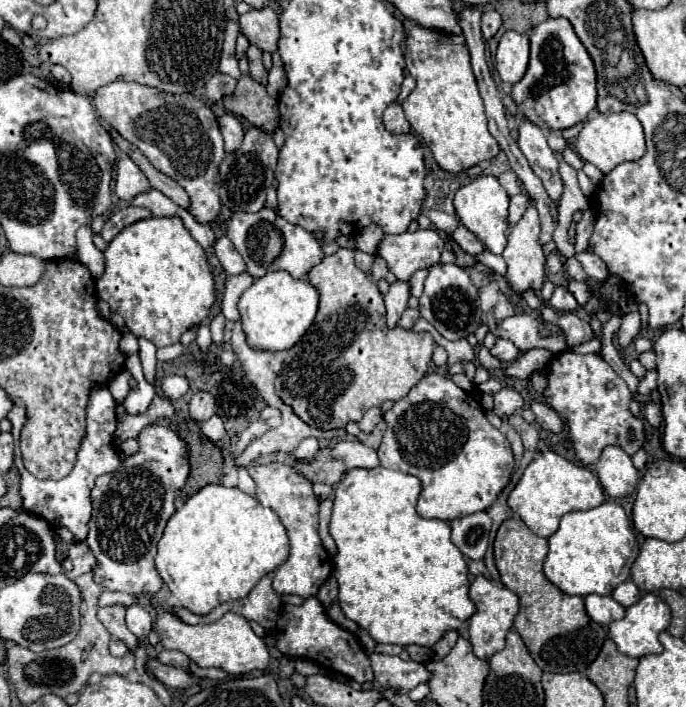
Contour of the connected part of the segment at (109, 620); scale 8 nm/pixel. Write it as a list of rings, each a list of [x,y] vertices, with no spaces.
[[[100,607],[98,611],[98,619],[102,621],[102,625],[110,631],[110,635],[118,637],[120,641],[124,641],[128,645],[128,649],[134,649],[138,645],[136,635],[132,635],[132,631],[126,627],[124,623],[124,607]]]

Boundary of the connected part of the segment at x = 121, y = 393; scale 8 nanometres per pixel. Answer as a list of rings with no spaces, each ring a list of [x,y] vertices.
[[[120,371],[120,373],[118,373],[114,379],[110,379],[110,383],[108,383],[110,393],[114,395],[114,399],[116,399],[118,403],[122,403],[124,397],[128,395],[128,391],[130,391],[128,381],[130,381],[130,373],[128,373],[128,371]]]

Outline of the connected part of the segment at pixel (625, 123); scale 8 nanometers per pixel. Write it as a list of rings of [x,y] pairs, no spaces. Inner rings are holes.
[[[594,111],[588,119],[580,135],[576,137],[576,153],[596,165],[604,175],[610,173],[616,165],[624,161],[638,161],[646,153],[644,145],[644,129],[642,123],[632,113],[598,113]]]

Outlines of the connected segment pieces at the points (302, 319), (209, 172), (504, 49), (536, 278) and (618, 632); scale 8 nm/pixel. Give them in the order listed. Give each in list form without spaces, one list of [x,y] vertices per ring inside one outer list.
[[[272,271],[244,291],[238,309],[250,347],[284,351],[294,347],[312,325],[318,311],[318,291],[308,279],[294,279],[288,271]]]
[[[114,81],[96,91],[94,107],[98,115],[124,139],[136,145],[158,171],[184,187],[190,197],[188,213],[198,223],[208,225],[220,215],[222,205],[218,197],[218,167],[226,157],[226,151],[216,117],[202,99],[194,97],[192,93],[172,95],[140,83]]]
[[[506,31],[496,51],[496,71],[504,83],[518,83],[528,67],[528,35]]]
[[[530,201],[530,205],[528,205],[528,209],[526,209],[526,213],[522,215],[522,219],[510,229],[510,235],[508,235],[508,245],[506,245],[506,249],[504,249],[504,259],[506,259],[506,265],[508,265],[508,271],[506,271],[506,281],[508,281],[508,285],[510,285],[510,289],[514,291],[514,293],[524,293],[524,291],[540,291],[542,289],[542,283],[544,283],[544,277],[546,277],[546,273],[544,273],[544,263],[546,263],[546,257],[544,257],[544,251],[542,251],[542,247],[538,245],[538,235],[540,235],[540,219],[538,219],[538,213],[536,213],[536,207],[532,205],[532,201]]]
[[[646,593],[638,603],[626,609],[626,617],[620,621],[612,621],[608,625],[608,635],[616,643],[618,651],[628,657],[644,657],[650,653],[660,653],[664,647],[658,641],[658,635],[666,631],[670,625],[670,607],[654,593]]]

